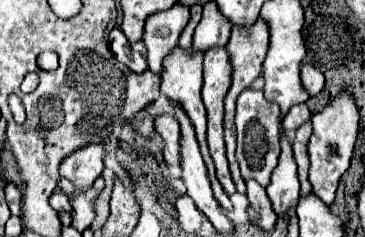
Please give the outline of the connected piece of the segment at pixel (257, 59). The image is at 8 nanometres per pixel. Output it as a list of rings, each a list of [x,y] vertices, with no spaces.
[[[256,21],[256,25],[252,25],[252,29],[232,29],[232,35],[230,35],[230,41],[226,45],[226,51],[230,55],[230,63],[232,63],[232,85],[228,89],[228,95],[226,95],[226,115],[224,115],[224,139],[226,139],[226,153],[228,153],[228,161],[230,161],[230,171],[232,171],[232,179],[236,183],[236,189],[238,193],[246,193],[246,187],[244,187],[244,179],[240,177],[240,169],[238,169],[238,159],[234,155],[236,151],[236,127],[234,127],[234,111],[236,111],[236,99],[238,95],[250,87],[254,83],[254,79],[260,75],[262,71],[262,63],[264,63],[264,57],[266,57],[266,51],[268,51],[268,27],[264,25],[264,21]]]

